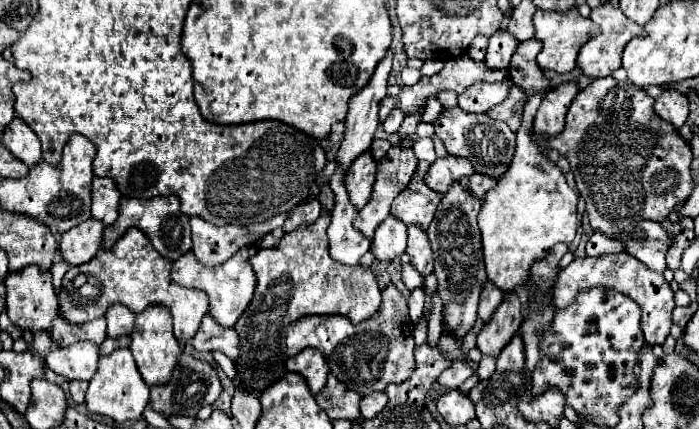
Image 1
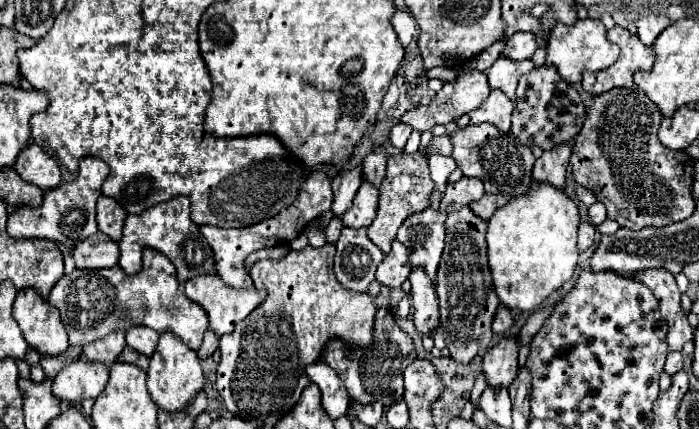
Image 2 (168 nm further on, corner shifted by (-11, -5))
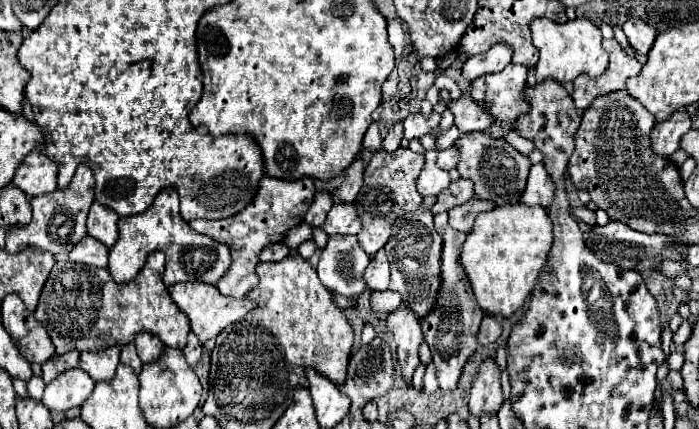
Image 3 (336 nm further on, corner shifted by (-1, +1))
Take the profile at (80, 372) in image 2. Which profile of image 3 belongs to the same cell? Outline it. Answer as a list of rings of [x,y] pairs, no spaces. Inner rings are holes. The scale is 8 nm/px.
[[[82,368],[66,370],[46,386],[42,404],[54,412],[66,412],[74,406],[82,406],[92,390],[94,380]]]

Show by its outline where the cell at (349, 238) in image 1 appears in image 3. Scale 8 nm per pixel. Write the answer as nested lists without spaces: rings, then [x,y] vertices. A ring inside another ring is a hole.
[[[330,236],[318,262],[318,278],[336,294],[360,296],[366,290],[362,272],[368,262],[356,236]]]

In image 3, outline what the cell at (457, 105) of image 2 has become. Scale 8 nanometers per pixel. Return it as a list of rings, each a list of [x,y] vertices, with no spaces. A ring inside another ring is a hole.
[[[410,114],[402,124],[406,130],[406,140],[420,140],[422,136],[430,134],[440,122],[440,114]]]

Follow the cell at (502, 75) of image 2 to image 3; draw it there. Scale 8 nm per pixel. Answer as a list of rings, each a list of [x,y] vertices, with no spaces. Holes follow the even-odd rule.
[[[508,64],[502,72],[496,72],[496,74],[488,74],[488,76],[482,76],[478,80],[472,82],[472,92],[470,96],[476,100],[476,102],[484,102],[486,110],[492,114],[494,118],[494,126],[490,126],[486,130],[486,134],[490,134],[492,138],[504,138],[504,134],[508,130],[514,130],[516,126],[516,120],[526,112],[530,110],[530,102],[526,102],[524,98],[524,90],[526,90],[526,78],[528,78],[528,68],[526,66],[520,66],[520,64]]]

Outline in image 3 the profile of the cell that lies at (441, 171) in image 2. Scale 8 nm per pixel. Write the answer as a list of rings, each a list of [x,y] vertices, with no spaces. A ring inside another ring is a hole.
[[[450,146],[450,148],[446,148],[446,150],[440,150],[440,152],[438,152],[438,166],[448,172],[448,170],[456,168],[458,158],[460,158],[460,154],[458,154],[458,148],[456,148],[456,146]]]

